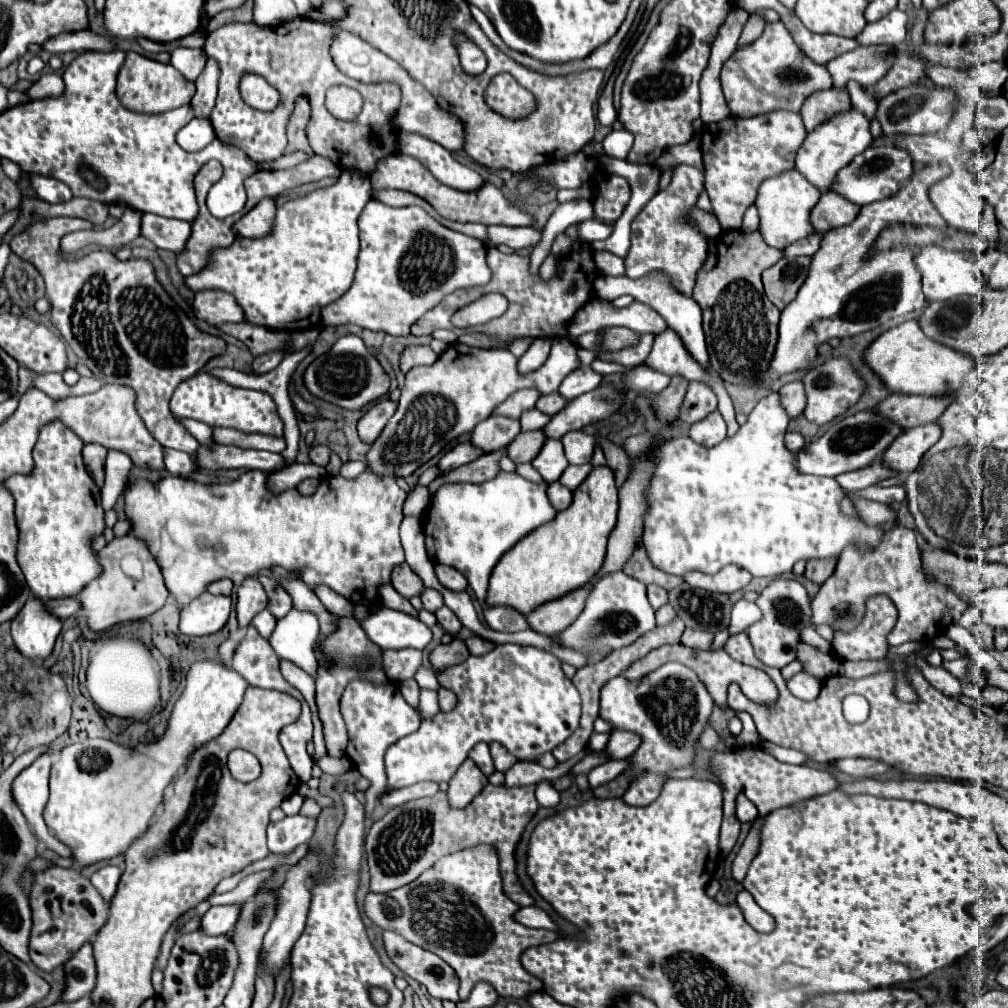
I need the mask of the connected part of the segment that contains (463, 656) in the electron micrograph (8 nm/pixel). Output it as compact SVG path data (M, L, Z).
M454 639L448 645L438 645L432 653L430 653L430 665L434 671L444 671L452 665L458 665L462 661L468 659L468 649L464 647L462 639Z

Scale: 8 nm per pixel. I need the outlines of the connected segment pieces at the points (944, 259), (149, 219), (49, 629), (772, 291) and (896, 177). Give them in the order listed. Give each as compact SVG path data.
M930 245L930 247L924 247L922 253L916 257L916 265L922 271L922 283L924 283L924 293L928 301L944 301L960 295L978 295L980 289L986 285L986 279L978 269L976 253L944 251L942 247Z
M144 213L142 217L142 235L152 239L152 241L160 241L156 247L164 249L164 251L172 251L172 253L182 253L184 245L190 237L192 229L190 223L180 221L180 219L168 219L168 217L160 217L160 215L152 215L152 213Z
M34 595L12 619L12 639L20 653L32 661L44 661L52 653L60 629L62 621L46 611L44 603Z
M796 257L792 261L780 259L774 267L764 271L762 281L764 281L766 295L780 311L796 299L796 293L806 279L808 263L810 257Z
M888 145L888 147L870 147L868 151L860 153L844 171L840 171L832 191L844 195L848 201L856 205L868 205L880 201L884 197L892 197L900 191L900 187L912 177L912 157L906 149Z

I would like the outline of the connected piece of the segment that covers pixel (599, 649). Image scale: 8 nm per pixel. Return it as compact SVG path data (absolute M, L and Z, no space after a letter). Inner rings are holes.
M614 571L596 581L592 591L588 593L582 615L568 627L568 631L564 631L564 635L558 635L556 641L580 653L606 657L614 649L634 643L640 635L652 631L652 627L656 627L656 621L654 609L646 597L646 585L626 575L624 571Z

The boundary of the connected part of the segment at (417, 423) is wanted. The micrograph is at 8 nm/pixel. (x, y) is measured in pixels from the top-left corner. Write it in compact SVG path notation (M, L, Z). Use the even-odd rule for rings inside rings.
M554 338L552 341L550 354L544 365L532 373L526 373L526 375L518 375L516 357L510 351L504 351L504 349L468 349L466 353L460 353L456 359L452 359L450 357L452 345L440 355L440 359L434 365L414 367L412 371L408 371L396 413L392 415L392 419L386 423L384 431L378 435L378 439L370 445L370 451L366 453L368 469L376 477L410 477L420 465L424 465L426 461L436 457L446 447L446 443L450 443L458 435L470 433L480 421L488 419L492 415L492 411L514 391L524 389L524 387L536 387L544 395L558 391L558 385L562 383L562 379L580 367L580 359L577 356L577 345L569 339Z

